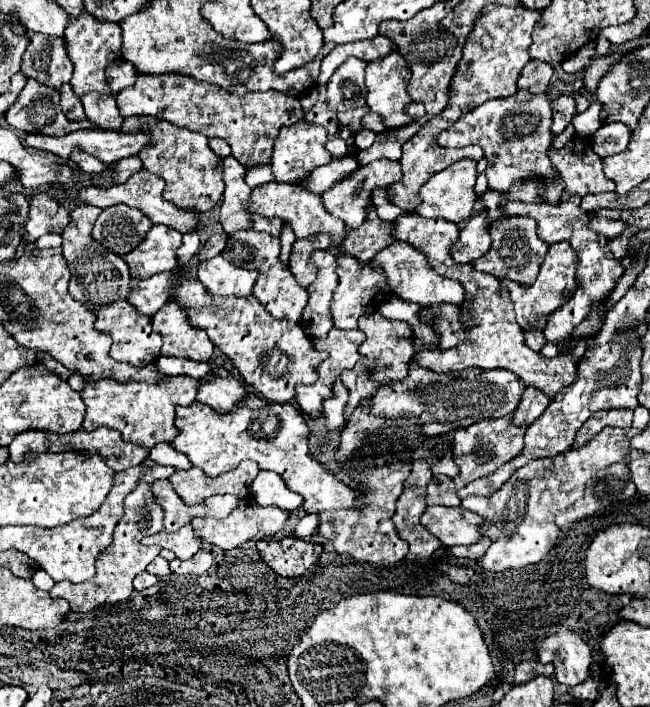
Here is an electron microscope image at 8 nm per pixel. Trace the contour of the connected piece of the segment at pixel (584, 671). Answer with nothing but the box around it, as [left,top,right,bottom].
[536,628,592,686]

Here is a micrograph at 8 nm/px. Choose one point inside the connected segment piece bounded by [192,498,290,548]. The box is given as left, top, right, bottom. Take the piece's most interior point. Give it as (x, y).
(249, 522)

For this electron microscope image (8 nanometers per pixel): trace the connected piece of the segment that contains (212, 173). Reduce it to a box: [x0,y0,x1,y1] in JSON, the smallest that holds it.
[138,122,224,212]

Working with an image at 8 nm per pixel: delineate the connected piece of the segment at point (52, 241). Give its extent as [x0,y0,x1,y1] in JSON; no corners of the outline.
[36,234,62,248]

